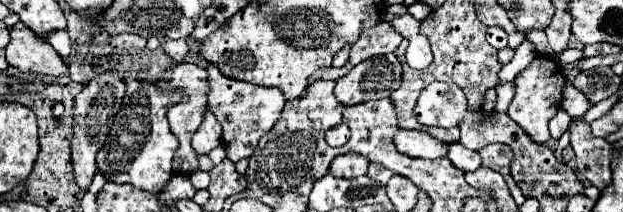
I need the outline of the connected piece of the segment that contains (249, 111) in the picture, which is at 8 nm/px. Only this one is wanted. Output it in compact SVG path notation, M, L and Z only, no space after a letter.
M213 64L207 66L207 82L209 82L207 102L217 122L223 126L223 144L227 148L227 158L231 162L249 158L257 148L257 142L261 140L261 136L267 130L271 130L279 120L279 114L285 104L285 96L277 88L263 88L243 80L229 78L221 74L221 70L217 70L217 66Z

